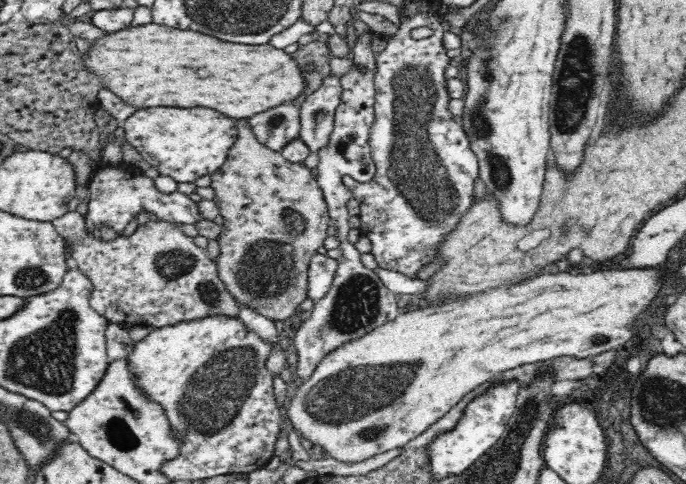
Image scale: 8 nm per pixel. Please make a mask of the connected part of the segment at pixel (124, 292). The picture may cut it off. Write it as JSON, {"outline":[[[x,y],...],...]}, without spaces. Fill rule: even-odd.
{"outline":[[[77,211],[63,214],[51,224],[65,240],[69,261],[90,280],[90,308],[112,320],[112,323],[144,324],[156,329],[174,326],[178,322],[186,322],[187,319],[206,318],[212,314],[233,314],[233,318],[239,318],[239,304],[219,277],[217,263],[208,255],[204,256],[204,252],[194,244],[190,236],[184,236],[180,232],[180,222],[166,222],[162,219],[158,222],[148,221],[146,226],[137,228],[130,238],[118,236],[110,242],[88,236],[90,232],[87,232],[84,217]]]}

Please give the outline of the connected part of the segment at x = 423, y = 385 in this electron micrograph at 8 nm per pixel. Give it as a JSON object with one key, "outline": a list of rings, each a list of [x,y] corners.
{"outline":[[[606,270],[606,272],[576,274],[576,276],[560,272],[560,274],[542,274],[542,276],[530,278],[526,282],[508,286],[508,288],[500,286],[494,290],[486,290],[482,294],[458,298],[456,302],[450,302],[444,306],[406,311],[406,313],[399,314],[393,321],[388,321],[385,325],[379,326],[368,334],[345,342],[340,348],[322,358],[318,370],[314,369],[314,378],[310,382],[302,381],[302,384],[295,390],[293,398],[290,398],[290,404],[286,406],[288,418],[292,422],[293,430],[298,432],[300,437],[304,437],[306,441],[321,446],[326,456],[344,463],[364,461],[377,454],[387,452],[387,450],[392,450],[392,448],[403,447],[409,441],[414,441],[414,438],[420,437],[453,406],[456,406],[470,390],[477,389],[482,382],[488,382],[490,378],[494,378],[500,372],[506,372],[508,368],[513,369],[516,366],[534,364],[558,357],[580,360],[596,356],[596,354],[612,350],[612,348],[619,348],[620,344],[624,344],[632,338],[632,330],[636,328],[636,320],[642,318],[638,314],[642,314],[646,310],[646,306],[656,298],[656,294],[662,286],[664,286],[662,272],[658,272],[658,270]]]}

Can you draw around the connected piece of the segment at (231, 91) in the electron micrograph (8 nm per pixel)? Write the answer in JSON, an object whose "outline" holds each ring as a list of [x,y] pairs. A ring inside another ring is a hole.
{"outline":[[[160,24],[131,26],[109,33],[94,41],[82,58],[85,66],[101,79],[103,89],[112,92],[126,104],[138,108],[206,106],[230,118],[250,118],[284,103],[292,104],[293,98],[301,95],[306,88],[302,75],[304,67],[282,48],[274,48],[270,43],[242,46],[234,42],[222,42],[218,38],[210,38],[192,30],[170,30],[168,26]]]}

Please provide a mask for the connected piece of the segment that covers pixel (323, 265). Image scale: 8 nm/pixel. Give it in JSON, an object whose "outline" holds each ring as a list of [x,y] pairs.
{"outline":[[[316,253],[310,261],[307,282],[307,298],[317,301],[326,296],[333,285],[338,263],[328,255]]]}

